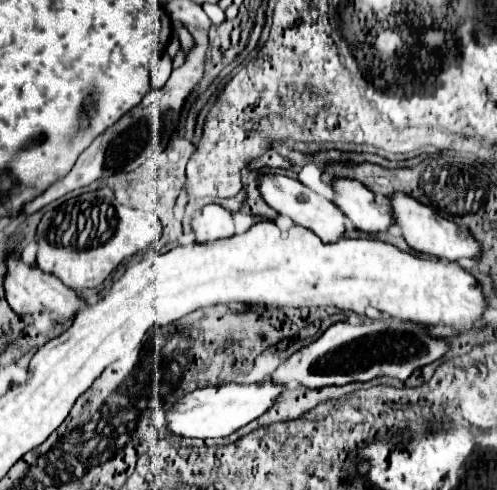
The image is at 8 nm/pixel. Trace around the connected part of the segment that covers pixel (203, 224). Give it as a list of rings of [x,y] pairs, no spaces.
[[[219,204],[203,206],[203,210],[197,216],[193,216],[191,228],[197,242],[229,238],[235,234],[235,222],[231,212]]]

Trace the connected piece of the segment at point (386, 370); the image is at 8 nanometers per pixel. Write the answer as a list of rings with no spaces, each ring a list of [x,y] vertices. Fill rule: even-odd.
[[[379,320],[371,326],[353,326],[349,322],[337,322],[325,330],[325,334],[297,350],[283,364],[279,364],[269,380],[273,384],[289,386],[303,384],[307,388],[323,388],[323,386],[341,386],[353,380],[373,380],[375,376],[393,376],[405,382],[413,370],[427,366],[439,360],[449,350],[445,340],[429,336],[421,326],[413,322],[395,322],[395,320]]]

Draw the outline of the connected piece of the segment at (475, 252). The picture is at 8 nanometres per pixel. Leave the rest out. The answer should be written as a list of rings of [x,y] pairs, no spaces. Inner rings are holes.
[[[395,192],[393,196],[389,196],[389,202],[391,202],[391,208],[393,208],[395,226],[401,230],[401,236],[413,248],[413,252],[429,254],[429,256],[437,256],[437,258],[447,258],[447,260],[453,260],[453,262],[459,260],[459,258],[477,258],[479,256],[481,246],[477,246],[477,242],[471,238],[467,228],[455,226],[453,222],[437,216],[431,208],[413,200],[405,192]]]

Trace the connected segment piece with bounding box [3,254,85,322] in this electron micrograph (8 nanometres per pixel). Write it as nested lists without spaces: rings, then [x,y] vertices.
[[[15,254],[5,256],[5,266],[7,266],[7,274],[3,280],[5,298],[17,314],[37,316],[39,312],[47,312],[53,322],[67,322],[67,320],[73,320],[75,312],[79,312],[83,308],[85,302],[71,288],[65,288],[65,284],[57,276],[47,274],[47,272],[39,270],[37,266],[27,266]]]

